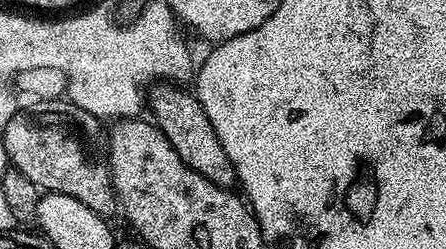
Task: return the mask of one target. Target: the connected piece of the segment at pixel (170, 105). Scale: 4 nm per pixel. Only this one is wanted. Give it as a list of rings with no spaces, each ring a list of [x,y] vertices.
[[[157,85],[148,92],[147,99],[151,107],[153,103],[152,122],[160,127],[185,165],[207,177],[212,184],[232,188],[236,184],[237,174],[219,143],[214,126],[211,125],[196,96],[183,90],[185,89],[177,85]]]

